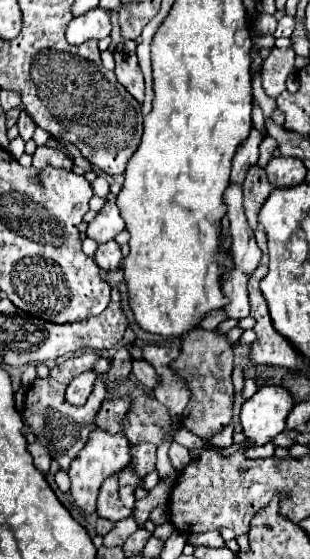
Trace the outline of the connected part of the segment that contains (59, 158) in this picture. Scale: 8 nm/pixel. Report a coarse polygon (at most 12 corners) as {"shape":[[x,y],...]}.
{"shape":[[40,146],[32,166],[72,170],[74,162],[58,148]]}

